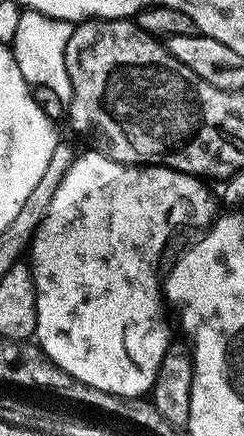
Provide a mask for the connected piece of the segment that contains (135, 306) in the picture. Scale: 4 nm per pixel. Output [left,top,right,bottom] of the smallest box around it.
[30,148,216,398]

